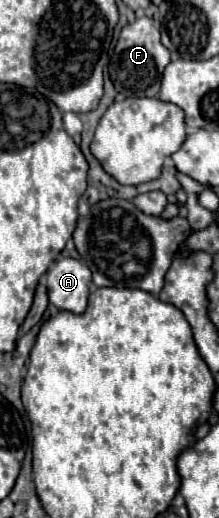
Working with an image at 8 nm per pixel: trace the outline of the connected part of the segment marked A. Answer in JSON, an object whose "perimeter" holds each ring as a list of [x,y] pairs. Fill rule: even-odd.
{"perimeter":[[[62,258],[48,268],[48,298],[50,302],[74,314],[82,314],[88,304],[92,274],[84,260]]]}

